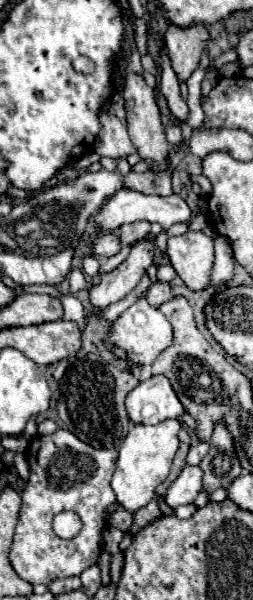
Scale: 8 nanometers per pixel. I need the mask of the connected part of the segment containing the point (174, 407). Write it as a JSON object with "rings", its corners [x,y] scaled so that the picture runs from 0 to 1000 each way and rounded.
{"rings":[[[601,627],[545,640],[506,657],[498,683],[514,700],[538,707],[625,707],[727,690],[727,677],[656,627]]]}

